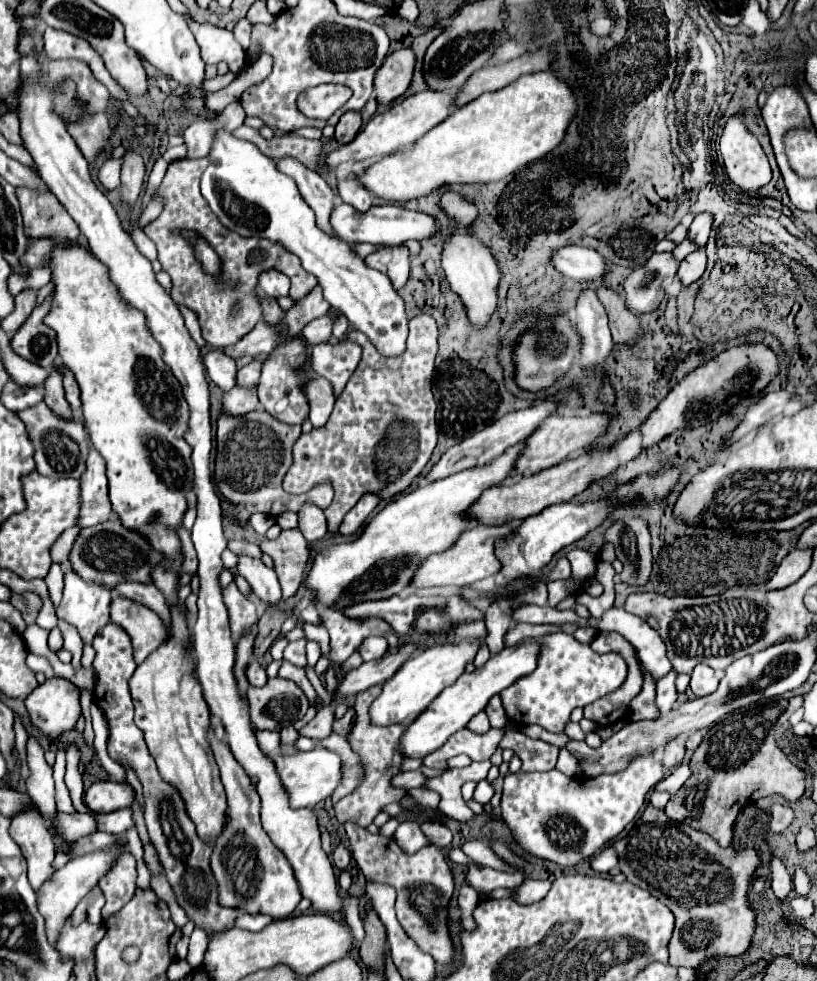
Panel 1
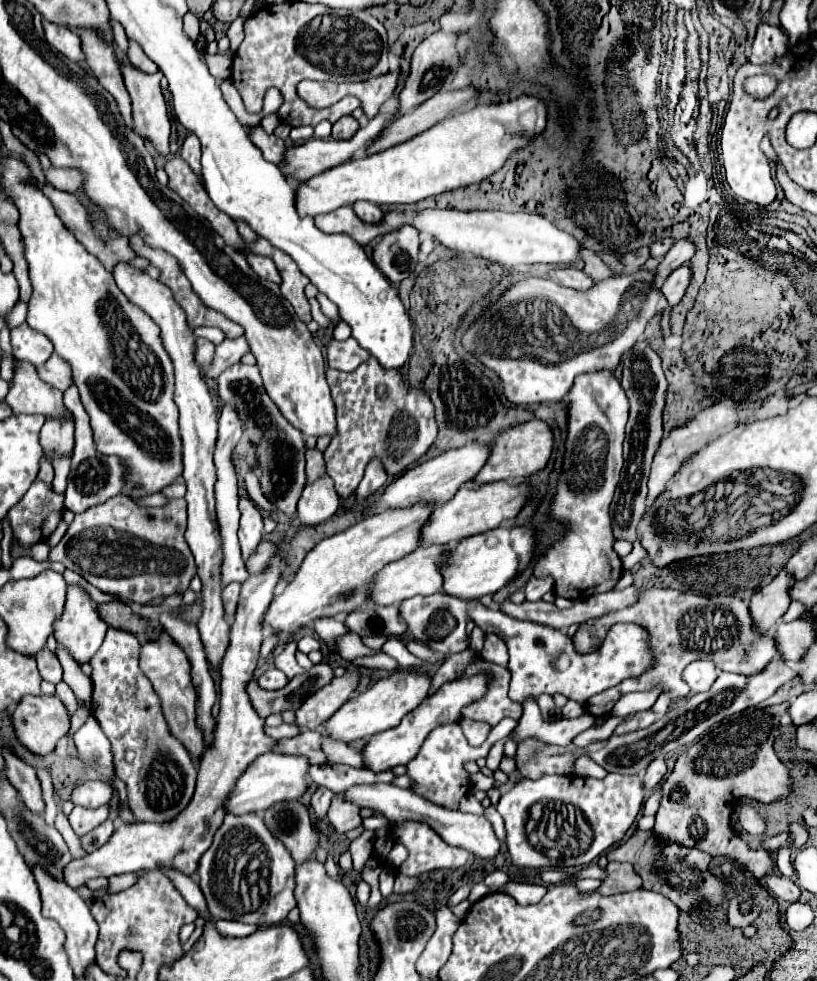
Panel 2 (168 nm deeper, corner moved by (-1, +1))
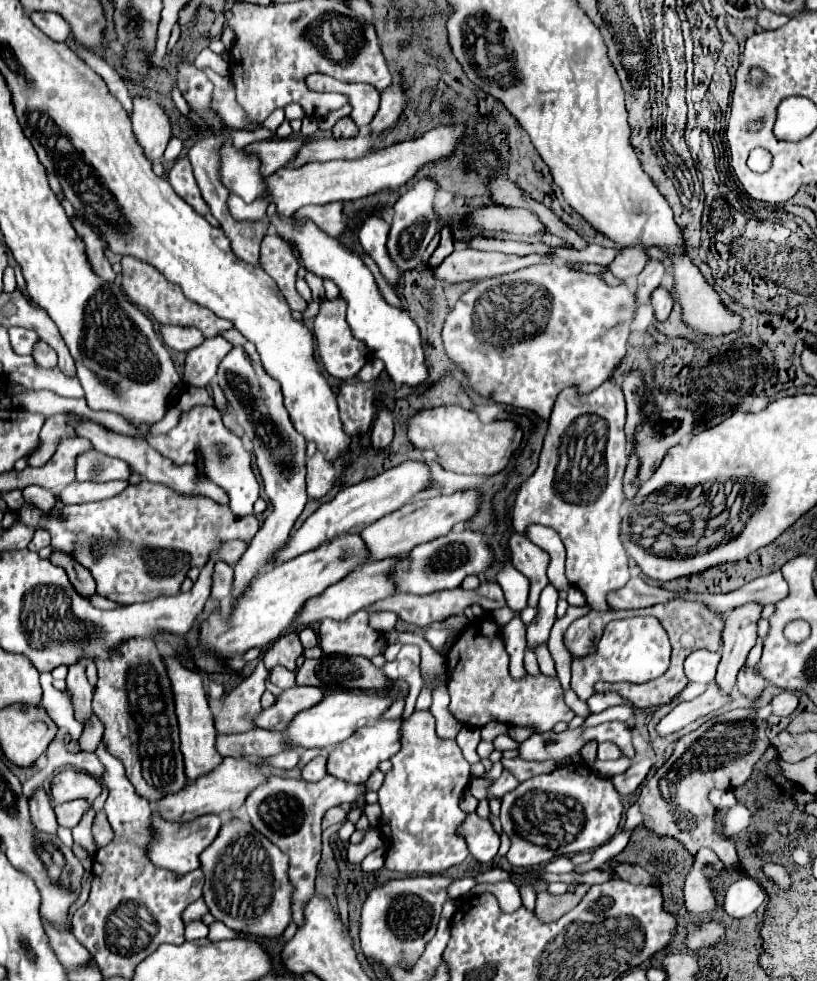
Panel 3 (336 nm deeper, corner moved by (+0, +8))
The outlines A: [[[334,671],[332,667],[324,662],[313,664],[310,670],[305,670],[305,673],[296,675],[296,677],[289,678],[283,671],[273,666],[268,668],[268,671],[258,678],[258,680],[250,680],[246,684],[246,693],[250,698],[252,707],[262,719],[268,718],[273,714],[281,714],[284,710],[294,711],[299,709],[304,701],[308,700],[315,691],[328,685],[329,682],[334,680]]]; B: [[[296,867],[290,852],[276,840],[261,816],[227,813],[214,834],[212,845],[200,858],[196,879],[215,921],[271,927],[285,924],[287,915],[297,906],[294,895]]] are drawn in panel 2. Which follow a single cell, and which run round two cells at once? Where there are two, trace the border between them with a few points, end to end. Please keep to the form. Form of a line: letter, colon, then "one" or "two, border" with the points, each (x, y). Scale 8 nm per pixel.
A: two, border (289, 678), (282, 687), (275, 690), (261, 688), (257, 684), (257, 680)
B: one

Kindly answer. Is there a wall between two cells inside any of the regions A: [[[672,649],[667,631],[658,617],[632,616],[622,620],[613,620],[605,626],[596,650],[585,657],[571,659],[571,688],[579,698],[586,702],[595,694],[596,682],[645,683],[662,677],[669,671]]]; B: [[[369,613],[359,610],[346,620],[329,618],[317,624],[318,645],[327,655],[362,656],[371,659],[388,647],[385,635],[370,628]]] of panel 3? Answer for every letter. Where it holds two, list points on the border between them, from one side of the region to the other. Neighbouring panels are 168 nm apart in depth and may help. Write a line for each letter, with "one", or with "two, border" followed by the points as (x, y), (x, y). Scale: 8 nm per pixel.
A: one
B: one

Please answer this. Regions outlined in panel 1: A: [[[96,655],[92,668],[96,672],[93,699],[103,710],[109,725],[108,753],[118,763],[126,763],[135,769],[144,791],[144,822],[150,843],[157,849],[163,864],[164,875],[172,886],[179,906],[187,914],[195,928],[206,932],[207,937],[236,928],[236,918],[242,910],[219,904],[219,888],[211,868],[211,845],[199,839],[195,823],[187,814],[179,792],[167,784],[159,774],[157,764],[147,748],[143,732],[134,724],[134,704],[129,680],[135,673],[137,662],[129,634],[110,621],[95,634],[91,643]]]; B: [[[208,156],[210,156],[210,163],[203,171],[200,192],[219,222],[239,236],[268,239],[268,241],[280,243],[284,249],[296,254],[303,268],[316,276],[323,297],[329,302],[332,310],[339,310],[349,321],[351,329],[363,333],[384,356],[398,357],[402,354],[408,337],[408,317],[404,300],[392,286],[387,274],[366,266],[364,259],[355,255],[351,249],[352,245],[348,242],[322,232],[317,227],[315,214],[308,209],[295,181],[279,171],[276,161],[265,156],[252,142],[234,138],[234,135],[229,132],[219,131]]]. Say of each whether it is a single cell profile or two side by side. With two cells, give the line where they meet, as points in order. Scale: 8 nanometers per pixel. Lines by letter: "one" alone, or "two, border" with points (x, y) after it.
A: one
B: one

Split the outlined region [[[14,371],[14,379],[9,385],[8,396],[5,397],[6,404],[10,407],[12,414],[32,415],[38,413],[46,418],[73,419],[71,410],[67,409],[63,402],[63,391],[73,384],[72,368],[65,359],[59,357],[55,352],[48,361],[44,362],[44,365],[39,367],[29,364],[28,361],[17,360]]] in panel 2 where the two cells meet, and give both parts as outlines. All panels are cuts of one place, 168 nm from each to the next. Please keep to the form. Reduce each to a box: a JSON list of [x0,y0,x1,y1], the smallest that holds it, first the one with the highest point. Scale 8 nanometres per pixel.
[[36,352,73,392],[5,360,73,419]]

